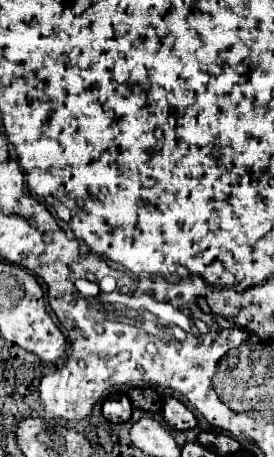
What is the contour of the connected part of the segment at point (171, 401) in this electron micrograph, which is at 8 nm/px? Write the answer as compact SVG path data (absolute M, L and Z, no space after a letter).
M168 397L168 399L164 401L162 417L164 417L164 421L166 421L172 429L178 429L178 431L194 429L194 427L198 425L196 415L194 415L186 405L182 405L178 399L174 399L174 397Z

